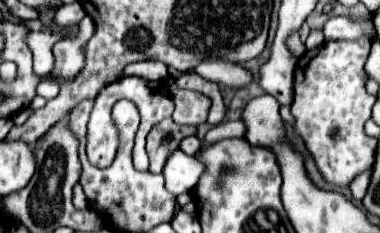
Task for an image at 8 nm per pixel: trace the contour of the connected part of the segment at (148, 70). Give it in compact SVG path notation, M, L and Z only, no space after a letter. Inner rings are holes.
M137 62L137 64L131 64L123 70L121 76L143 76L145 80L165 80L169 76L169 70L163 62Z

